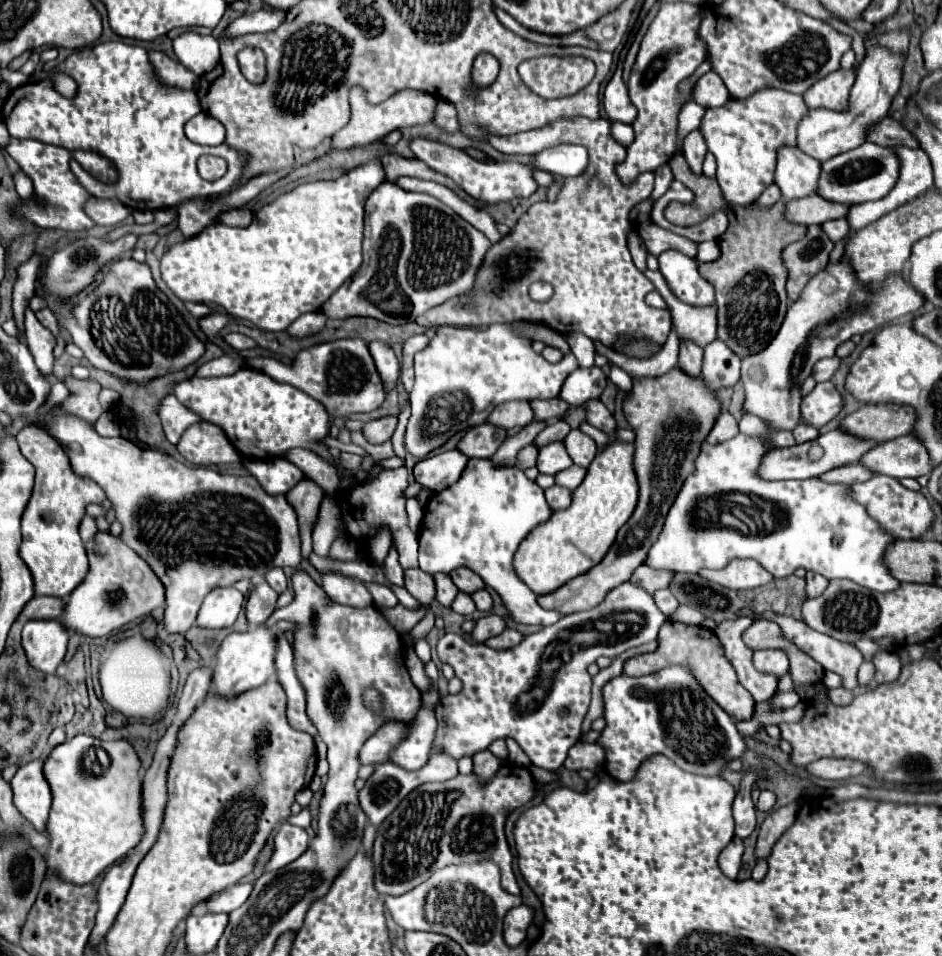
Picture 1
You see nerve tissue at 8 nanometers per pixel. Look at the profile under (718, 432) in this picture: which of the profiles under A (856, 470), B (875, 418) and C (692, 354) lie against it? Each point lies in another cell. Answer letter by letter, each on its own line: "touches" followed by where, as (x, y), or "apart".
A: apart
B: apart
C: apart

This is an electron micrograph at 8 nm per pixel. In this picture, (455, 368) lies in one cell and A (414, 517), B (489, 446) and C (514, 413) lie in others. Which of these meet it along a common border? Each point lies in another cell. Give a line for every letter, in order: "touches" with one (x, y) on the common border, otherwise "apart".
A: apart
B: touches (476, 425)
C: touches (502, 403)

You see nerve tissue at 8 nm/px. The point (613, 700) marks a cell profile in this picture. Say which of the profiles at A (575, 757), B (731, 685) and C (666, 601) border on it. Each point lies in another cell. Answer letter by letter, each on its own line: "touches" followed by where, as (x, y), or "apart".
A: touches (604, 753)
B: touches (694, 680)
C: apart

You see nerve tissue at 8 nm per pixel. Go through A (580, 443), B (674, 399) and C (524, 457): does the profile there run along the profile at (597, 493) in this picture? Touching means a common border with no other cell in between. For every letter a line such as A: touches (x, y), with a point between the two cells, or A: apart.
A: touches (592, 459)
B: touches (616, 533)
C: apart

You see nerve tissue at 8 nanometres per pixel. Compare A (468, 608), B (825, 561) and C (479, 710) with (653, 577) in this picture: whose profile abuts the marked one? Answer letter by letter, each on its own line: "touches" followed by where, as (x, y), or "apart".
A: apart
B: touches (657, 568)
C: touches (641, 588)

